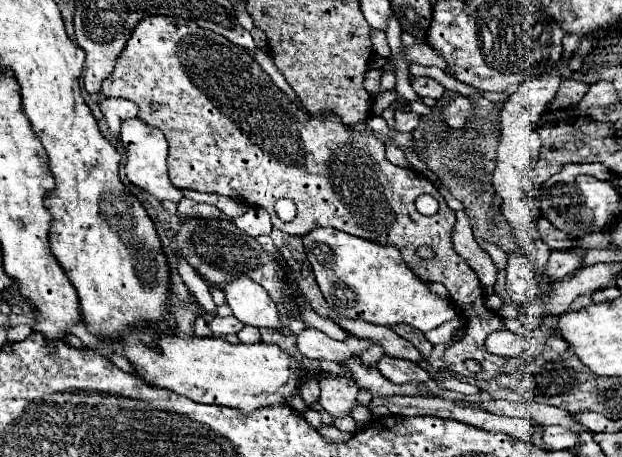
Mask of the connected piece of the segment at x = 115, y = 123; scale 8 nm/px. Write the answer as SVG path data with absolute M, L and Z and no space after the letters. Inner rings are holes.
M104 99L104 103L100 105L104 117L106 117L106 123L108 123L108 131L114 135L114 139L120 137L120 127L126 119L132 119L136 117L138 113L138 107L128 101L128 99Z

